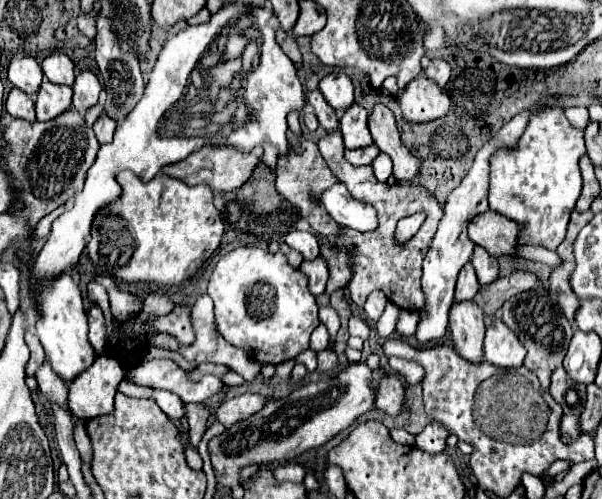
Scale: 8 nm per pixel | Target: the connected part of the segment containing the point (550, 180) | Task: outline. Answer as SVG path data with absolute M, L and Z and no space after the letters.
M543 109L531 115L517 149L497 151L491 159L489 209L521 225L525 245L541 245L551 251L565 239L569 215L582 189L579 159L585 155L583 131L571 127L563 109Z

